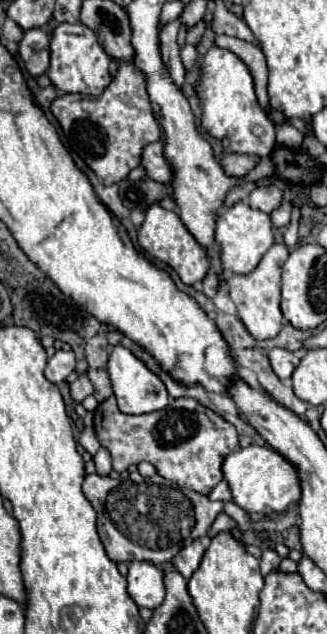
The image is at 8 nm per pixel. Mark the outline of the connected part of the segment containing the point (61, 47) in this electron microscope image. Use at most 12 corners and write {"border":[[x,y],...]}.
{"border":[[60,23],[46,73],[62,93],[98,97],[112,81],[94,31]]}

